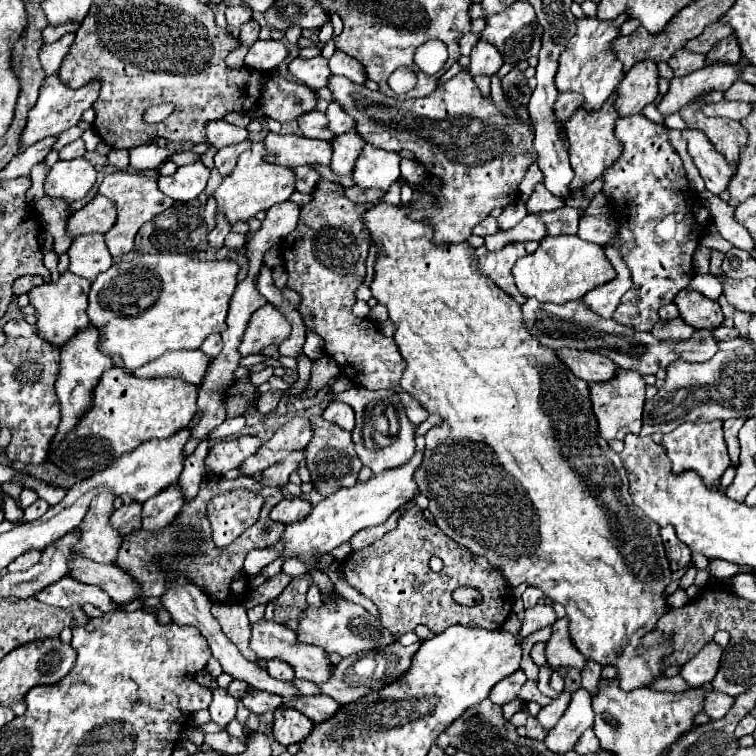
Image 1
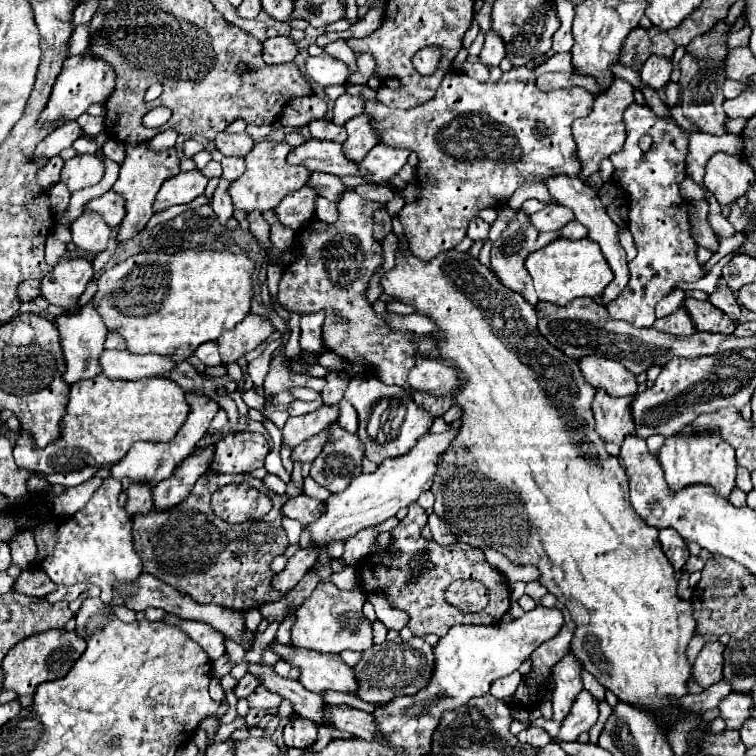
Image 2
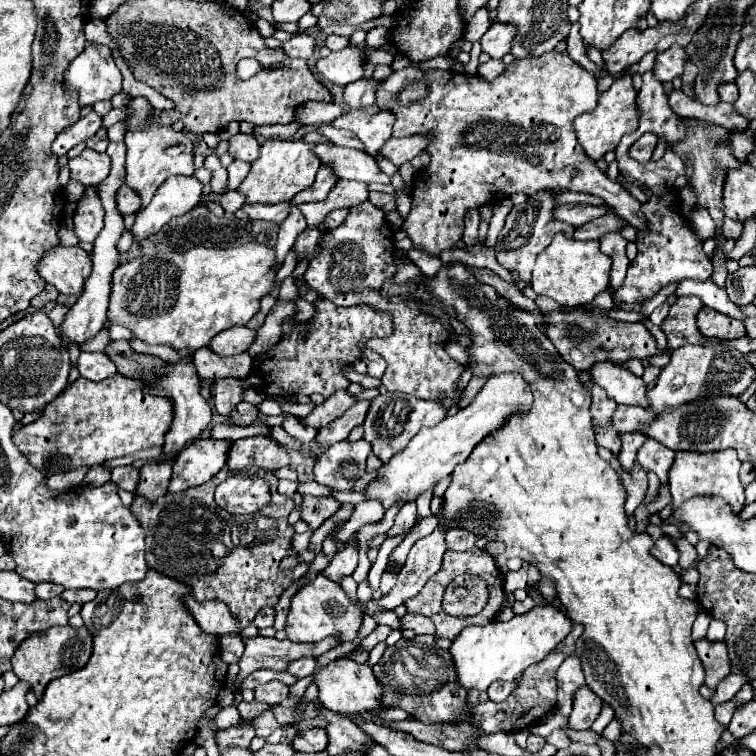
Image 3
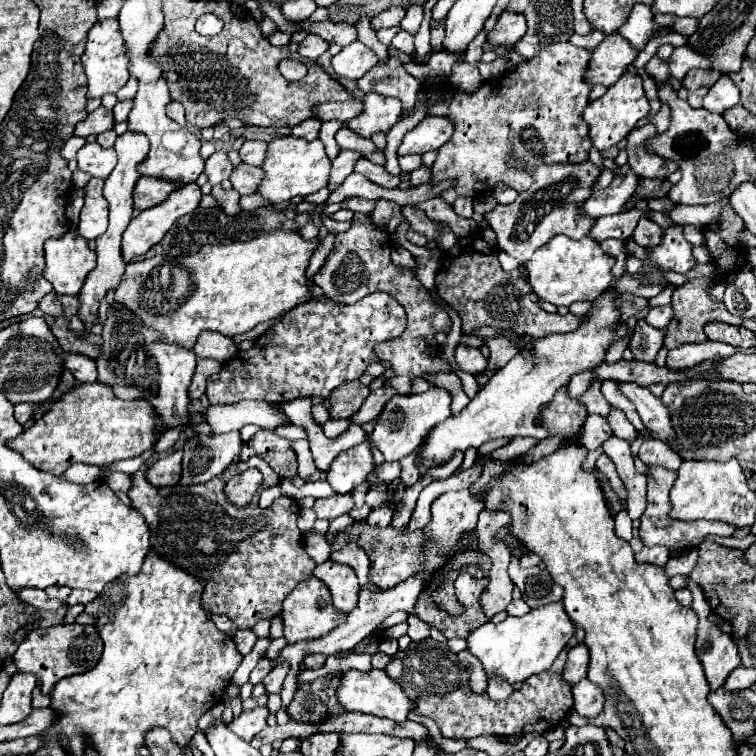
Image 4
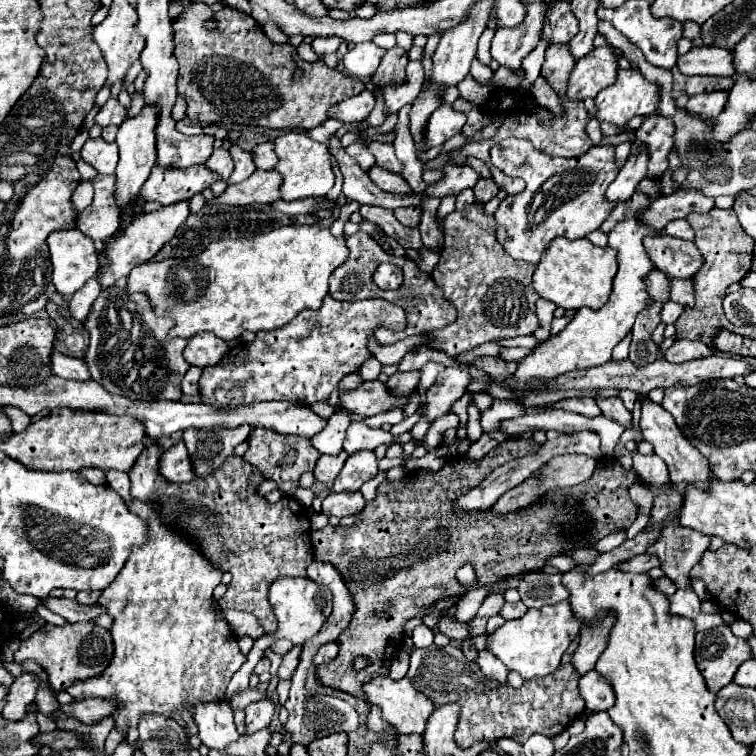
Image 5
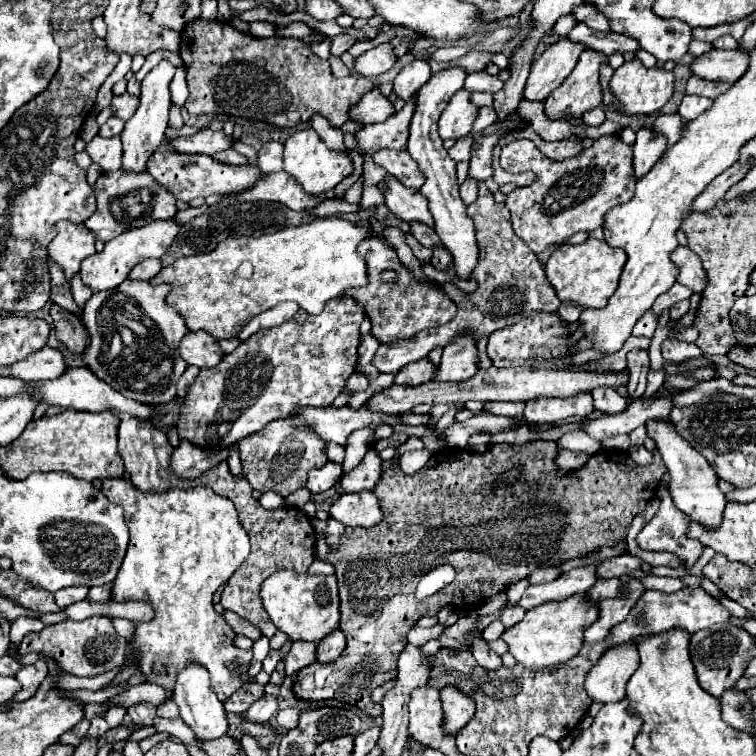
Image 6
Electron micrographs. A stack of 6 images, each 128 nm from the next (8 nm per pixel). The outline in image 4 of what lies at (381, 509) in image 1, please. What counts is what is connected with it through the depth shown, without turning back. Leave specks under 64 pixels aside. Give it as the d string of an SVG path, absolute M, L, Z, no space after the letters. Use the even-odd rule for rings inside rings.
M616 294L598 296L594 300L594 308L588 312L578 330L570 334L550 334L538 338L532 342L530 352L522 352L520 356L516 354L504 368L496 370L458 416L450 416L446 422L428 432L418 450L416 466L420 468L422 460L446 464L454 458L456 452L466 454L468 448L480 448L484 442L498 438L532 436L536 440L544 440L546 430L534 424L540 406L552 400L556 390L568 384L570 376L590 370L604 360L604 354L614 338L612 326L620 322L620 314L614 308L614 298Z

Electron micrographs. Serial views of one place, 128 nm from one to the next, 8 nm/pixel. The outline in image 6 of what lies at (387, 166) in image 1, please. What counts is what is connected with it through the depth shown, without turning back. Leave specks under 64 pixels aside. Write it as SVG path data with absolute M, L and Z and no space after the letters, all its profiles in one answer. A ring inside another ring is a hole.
M464 88L458 90L440 116L440 122L438 122L440 138L458 140L466 136L472 130L472 122L476 114L478 114L478 108L470 102L470 92Z

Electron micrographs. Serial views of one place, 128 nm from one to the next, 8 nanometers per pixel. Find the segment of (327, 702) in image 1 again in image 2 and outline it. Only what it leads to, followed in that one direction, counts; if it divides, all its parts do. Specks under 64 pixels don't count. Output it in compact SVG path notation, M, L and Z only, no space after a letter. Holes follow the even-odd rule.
M328 704L328 716L332 716L336 730L346 730L346 732L350 732L354 736L362 736L366 740L372 740L378 736L372 714L366 714L358 708L352 708L346 704L340 704L340 706Z

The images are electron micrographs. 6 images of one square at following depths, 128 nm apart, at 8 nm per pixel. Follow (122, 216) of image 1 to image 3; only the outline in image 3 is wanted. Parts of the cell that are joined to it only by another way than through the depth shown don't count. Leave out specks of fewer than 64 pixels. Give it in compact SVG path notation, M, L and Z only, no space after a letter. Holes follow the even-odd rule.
M132 98L128 104L128 132L126 132L126 178L124 184L128 188L132 188L140 200L142 206L148 206L148 202L152 200L156 188L172 174L194 174L194 166L192 166L192 142L184 132L174 132L170 126L160 126L154 124L150 120L150 112L152 106L146 98Z

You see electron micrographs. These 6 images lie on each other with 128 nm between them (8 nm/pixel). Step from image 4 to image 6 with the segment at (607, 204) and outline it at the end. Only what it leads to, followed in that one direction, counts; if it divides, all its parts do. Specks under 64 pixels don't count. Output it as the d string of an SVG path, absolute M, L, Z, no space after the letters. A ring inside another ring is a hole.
M642 128L636 132L636 142L634 142L634 174L632 178L642 178L648 170L652 170L652 166L660 160L660 156L664 154L666 146L666 138L652 132L650 128Z

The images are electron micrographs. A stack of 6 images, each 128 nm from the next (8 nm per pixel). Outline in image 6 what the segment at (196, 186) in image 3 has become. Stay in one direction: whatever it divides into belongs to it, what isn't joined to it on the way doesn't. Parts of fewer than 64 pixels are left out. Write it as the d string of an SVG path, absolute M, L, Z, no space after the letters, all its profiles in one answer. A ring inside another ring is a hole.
M172 218L172 220L154 220L152 224L146 224L144 228L132 228L128 232L122 232L120 236L106 242L102 252L96 252L84 260L82 270L80 270L82 282L86 286L90 286L92 292L112 290L112 288L120 286L126 280L128 272L138 262L142 262L146 258L160 258L170 248L178 230L180 230L180 222L176 222L176 218Z

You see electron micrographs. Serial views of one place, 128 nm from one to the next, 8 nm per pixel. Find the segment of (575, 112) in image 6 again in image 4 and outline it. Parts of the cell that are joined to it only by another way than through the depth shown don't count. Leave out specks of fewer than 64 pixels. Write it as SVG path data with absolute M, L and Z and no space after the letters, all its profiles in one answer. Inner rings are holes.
M610 34L592 50L586 80L590 84L612 86L636 60L636 56L638 50L630 46L628 40L624 40L620 34Z

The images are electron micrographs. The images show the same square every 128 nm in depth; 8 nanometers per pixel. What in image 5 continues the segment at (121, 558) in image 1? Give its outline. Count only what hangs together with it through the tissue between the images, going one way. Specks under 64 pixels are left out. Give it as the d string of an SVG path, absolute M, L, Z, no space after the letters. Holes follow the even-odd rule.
M146 436L144 452L128 472L132 482L130 496L156 504L164 524L186 536L188 542L222 572L232 574L228 592L220 598L222 610L234 608L256 614L266 634L274 634L276 616L268 604L272 580L278 580L280 576L306 576L306 568L314 560L308 510L304 516L304 506L292 496L268 504L258 494L258 486L264 480L260 480L258 474L252 474L252 466L240 456L228 458L220 472L216 470L212 476L196 478L186 484L172 484L158 472L160 454L160 446Z

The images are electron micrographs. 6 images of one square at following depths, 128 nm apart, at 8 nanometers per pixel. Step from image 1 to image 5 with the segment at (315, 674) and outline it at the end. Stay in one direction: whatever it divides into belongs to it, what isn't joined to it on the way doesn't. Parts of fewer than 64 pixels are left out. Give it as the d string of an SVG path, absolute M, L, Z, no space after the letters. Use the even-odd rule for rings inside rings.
M374 676L372 680L364 682L364 696L366 696L366 704L378 706L382 712L382 718L386 722L390 722L400 734L422 734L428 716L432 714L434 706L432 700L428 700L422 692L418 692L410 680L400 678L400 680L392 680L388 676Z

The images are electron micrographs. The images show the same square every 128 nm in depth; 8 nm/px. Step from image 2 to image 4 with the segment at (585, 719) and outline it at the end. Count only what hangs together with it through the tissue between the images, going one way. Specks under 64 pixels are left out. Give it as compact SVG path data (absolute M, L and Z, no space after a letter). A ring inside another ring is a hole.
M582 680L572 688L574 692L574 710L584 718L596 718L602 712L604 696L598 686L594 686L590 680Z

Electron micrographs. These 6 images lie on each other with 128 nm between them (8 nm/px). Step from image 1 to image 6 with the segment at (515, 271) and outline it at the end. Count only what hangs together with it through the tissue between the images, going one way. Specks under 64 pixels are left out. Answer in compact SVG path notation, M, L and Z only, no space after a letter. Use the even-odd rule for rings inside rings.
M588 238L582 244L562 244L552 252L544 270L546 278L556 290L560 302L570 302L582 308L604 308L608 298L618 288L620 272L626 264L626 252L608 246L604 240Z

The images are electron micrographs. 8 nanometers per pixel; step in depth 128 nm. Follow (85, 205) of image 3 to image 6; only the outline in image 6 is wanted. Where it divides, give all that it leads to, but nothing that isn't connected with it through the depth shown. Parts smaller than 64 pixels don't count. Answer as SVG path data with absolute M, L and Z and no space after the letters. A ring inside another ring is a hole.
M116 170L116 172L104 172L96 184L96 212L84 222L84 226L96 234L98 240L108 242L116 238L120 232L130 230L130 228L140 228L146 226L152 220L166 220L176 214L176 200L168 190L164 190L148 172L134 174L126 170Z

